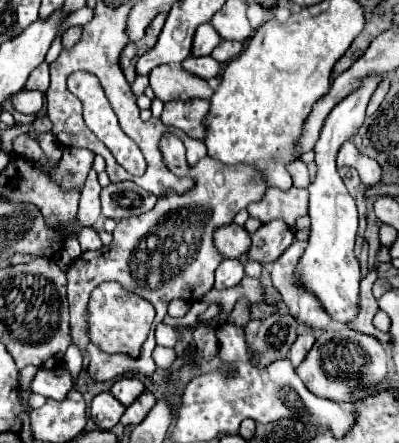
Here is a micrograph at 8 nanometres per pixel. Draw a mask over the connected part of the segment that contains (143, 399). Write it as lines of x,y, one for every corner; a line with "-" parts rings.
145,391
135,403
131,403
129,407
127,407
127,411
125,411
125,415
121,417
121,423
127,427
133,427
133,425
139,425
145,417
147,417
147,413
153,409
153,405
157,403
157,399
155,399
155,395
151,393
151,391

